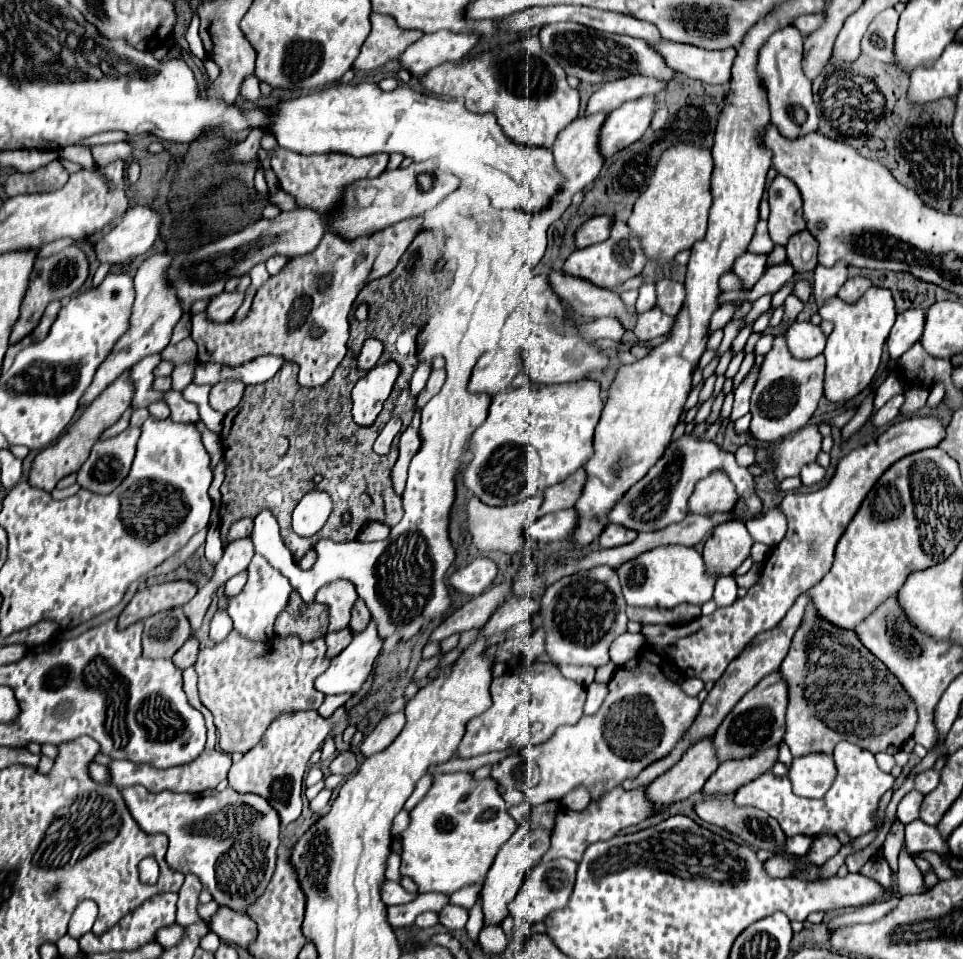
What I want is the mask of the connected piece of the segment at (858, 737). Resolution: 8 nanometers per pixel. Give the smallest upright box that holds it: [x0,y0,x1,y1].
[780,602,916,758]

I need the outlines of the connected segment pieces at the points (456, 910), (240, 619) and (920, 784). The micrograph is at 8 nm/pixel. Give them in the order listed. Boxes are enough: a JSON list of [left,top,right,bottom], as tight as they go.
[[440,904,468,930],[216,554,294,642],[914,770,940,794]]

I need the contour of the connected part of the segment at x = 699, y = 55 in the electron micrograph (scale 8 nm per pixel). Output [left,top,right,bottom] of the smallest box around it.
[652,42,736,84]

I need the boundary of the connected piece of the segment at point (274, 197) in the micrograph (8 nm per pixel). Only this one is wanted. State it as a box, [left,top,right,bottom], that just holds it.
[270,190,298,210]

